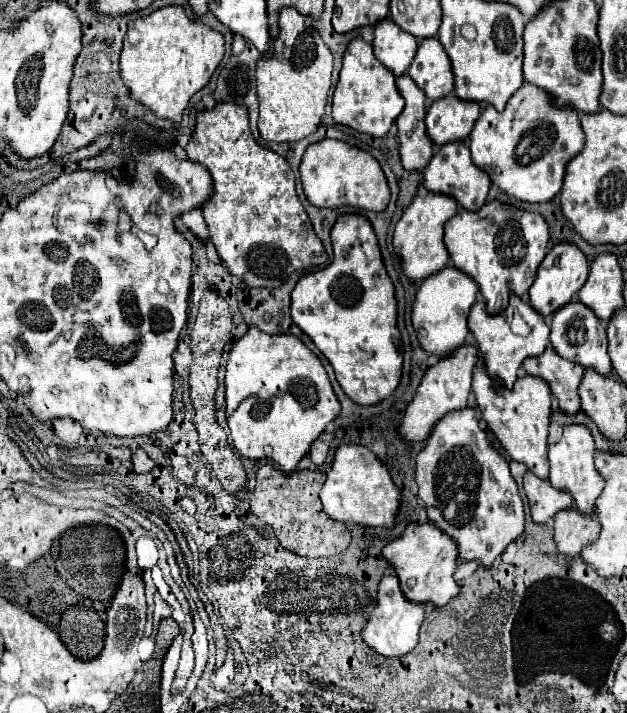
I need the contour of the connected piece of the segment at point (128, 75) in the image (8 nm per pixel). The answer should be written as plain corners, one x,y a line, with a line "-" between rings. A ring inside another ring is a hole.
163,6
131,22
121,50
121,78
137,102
147,104
159,118
181,122
189,98
217,70
223,58
223,44
221,32
191,20
183,6

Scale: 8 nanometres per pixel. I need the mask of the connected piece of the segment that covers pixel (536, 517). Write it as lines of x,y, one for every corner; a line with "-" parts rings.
525,472
523,476
523,490
527,494
531,518
535,524
545,524
557,512
569,510
573,506
571,496
567,496
567,492
559,492
549,484
549,480
539,480
531,472

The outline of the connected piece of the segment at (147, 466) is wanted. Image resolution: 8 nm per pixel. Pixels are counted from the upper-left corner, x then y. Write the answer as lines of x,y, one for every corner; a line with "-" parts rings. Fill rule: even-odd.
137,450
135,454
133,454
133,468
135,468
135,472
137,474
145,474
145,472
151,472
153,470
153,466
155,466
155,462
147,456
147,452
145,450

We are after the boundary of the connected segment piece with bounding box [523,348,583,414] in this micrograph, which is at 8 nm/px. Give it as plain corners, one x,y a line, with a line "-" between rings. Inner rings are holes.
547,348
541,356
527,358
523,362
523,368
527,374
543,378
549,384
553,396
559,400
561,412
577,414
581,410
577,390
583,380
583,368
579,364
571,364

